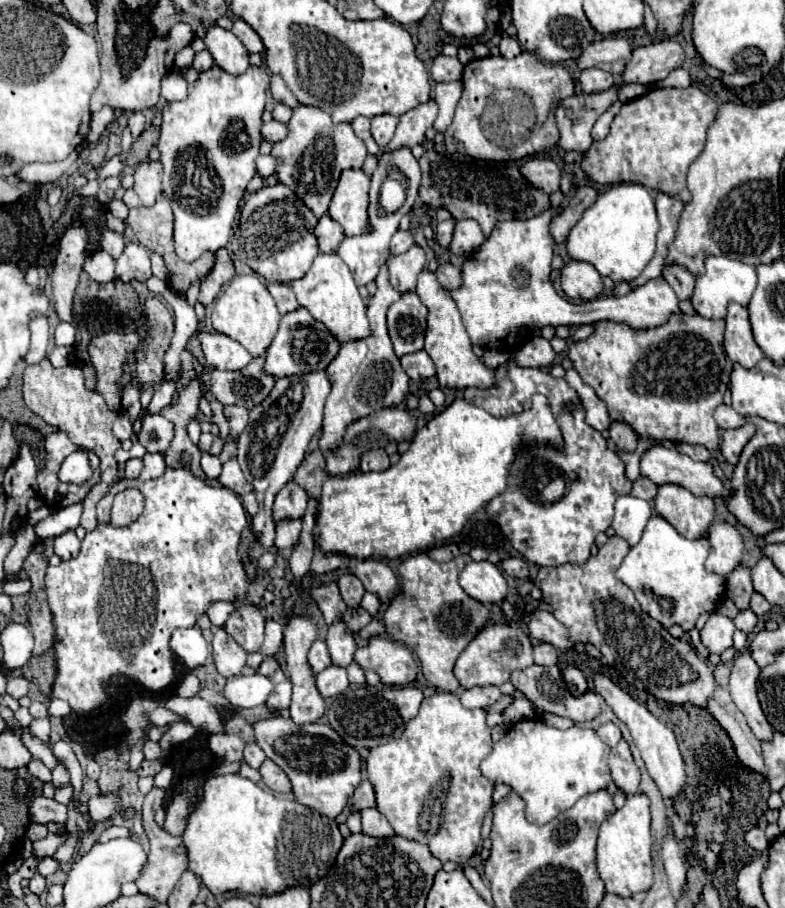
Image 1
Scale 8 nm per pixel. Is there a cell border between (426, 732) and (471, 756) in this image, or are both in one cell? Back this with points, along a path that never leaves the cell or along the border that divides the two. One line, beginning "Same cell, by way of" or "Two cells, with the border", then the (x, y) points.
Same cell, by way of (464, 742)

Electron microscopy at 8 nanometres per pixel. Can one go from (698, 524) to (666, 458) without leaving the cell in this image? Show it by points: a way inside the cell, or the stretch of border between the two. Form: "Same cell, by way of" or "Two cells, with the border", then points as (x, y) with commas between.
Two cells, with the border (658, 486), (665, 485), (668, 483), (681, 485), (682, 487), (689, 489), (694, 495), (709, 495), (711, 498), (713, 498)

